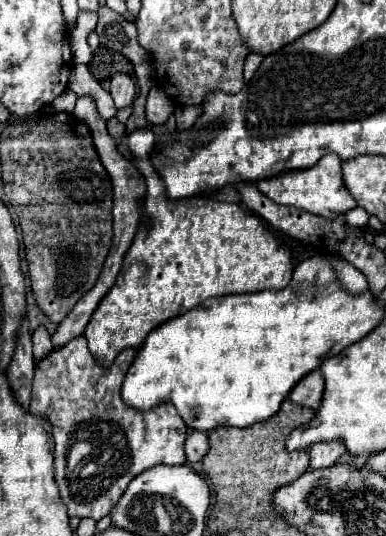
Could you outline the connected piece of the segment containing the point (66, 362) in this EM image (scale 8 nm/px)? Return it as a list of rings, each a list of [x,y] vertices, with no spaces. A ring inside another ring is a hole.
[[[85,336],[74,338],[59,350],[53,350],[47,358],[35,362],[35,378],[33,378],[33,394],[31,394],[31,406],[29,412],[35,416],[43,416],[51,424],[51,434],[55,440],[55,478],[61,492],[63,502],[69,508],[69,516],[81,516],[81,518],[93,518],[101,520],[111,514],[113,506],[119,502],[123,492],[127,490],[129,482],[139,476],[141,472],[157,466],[157,464],[171,464],[179,466],[185,464],[185,440],[187,440],[187,424],[177,414],[175,406],[171,402],[159,404],[153,410],[137,412],[121,398],[121,384],[125,380],[125,374],[129,366],[133,364],[139,348],[125,348],[113,364],[109,367],[99,366],[93,356],[87,350]],[[75,434],[79,434],[81,440],[93,440],[93,434],[97,434],[99,442],[95,444],[97,452],[97,470],[67,470],[67,454],[71,450],[71,444],[75,444]]]

